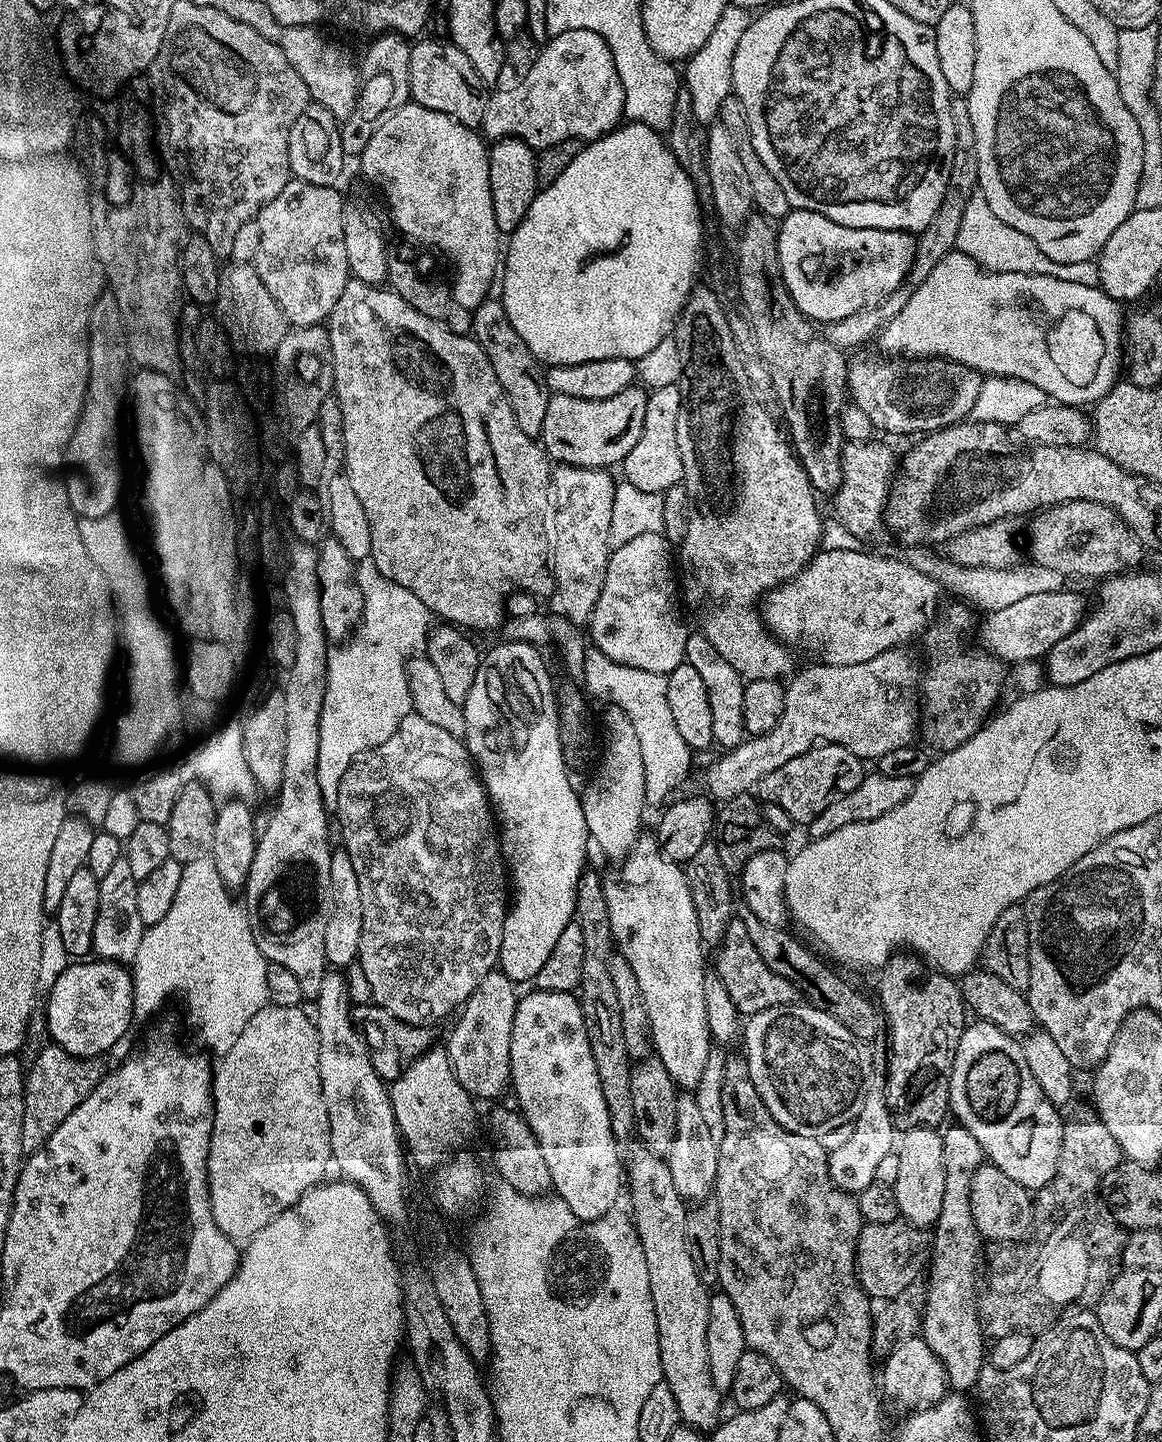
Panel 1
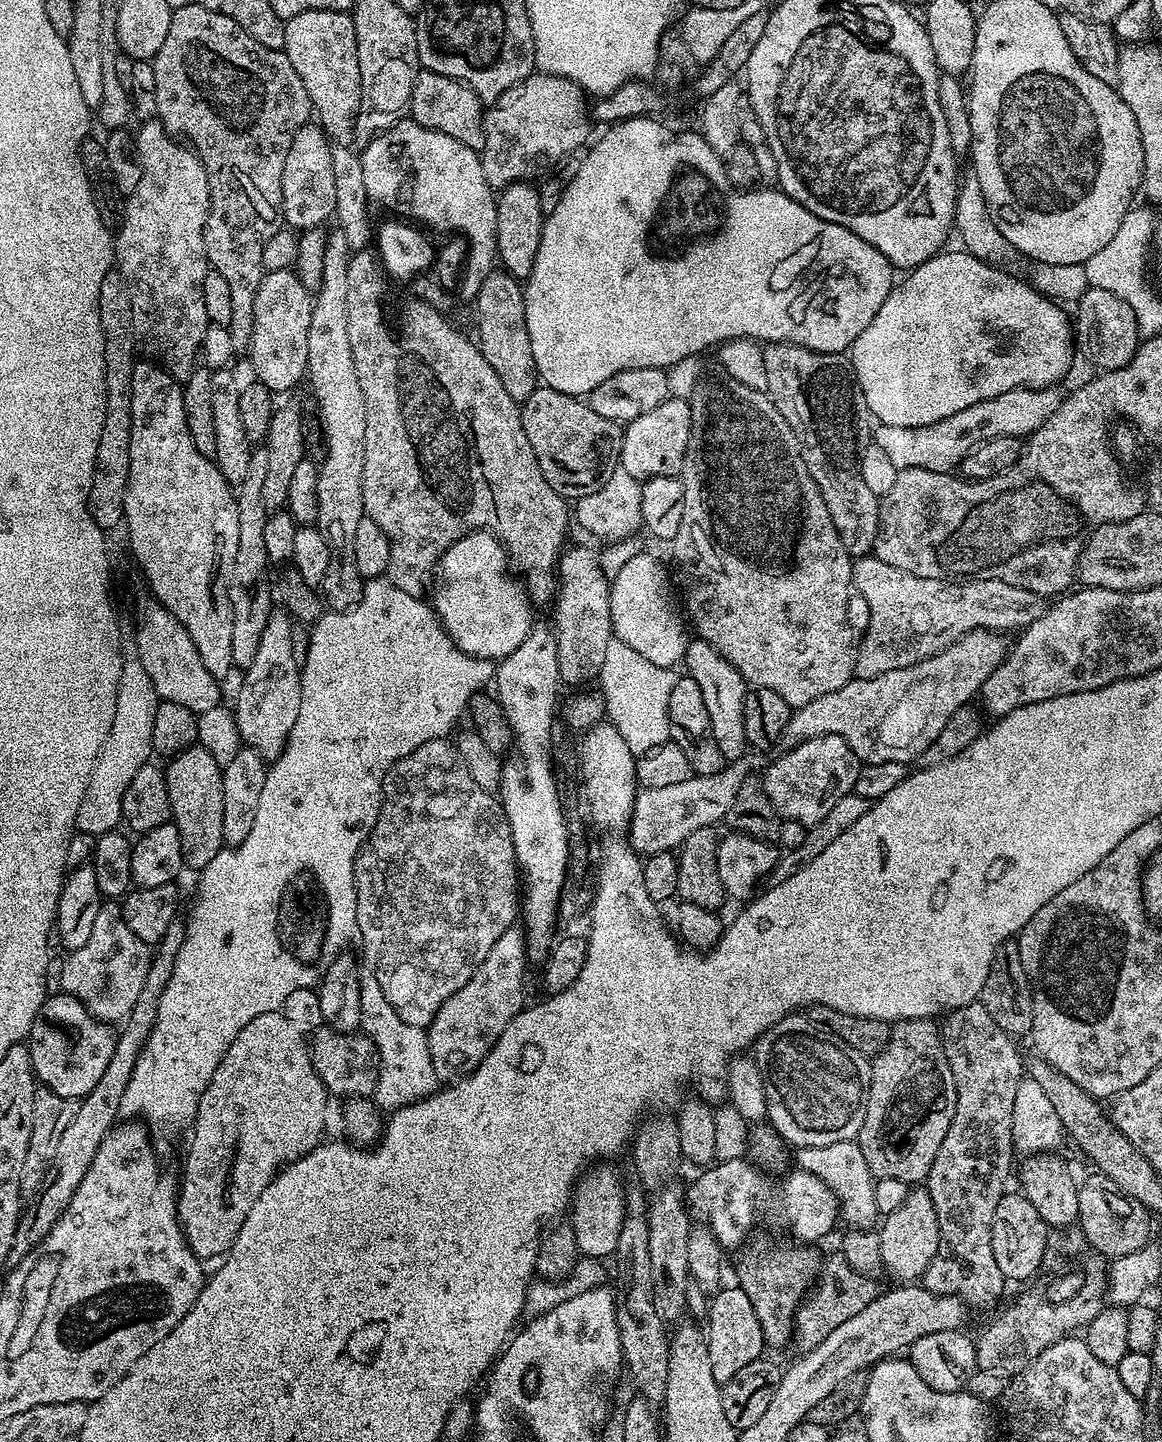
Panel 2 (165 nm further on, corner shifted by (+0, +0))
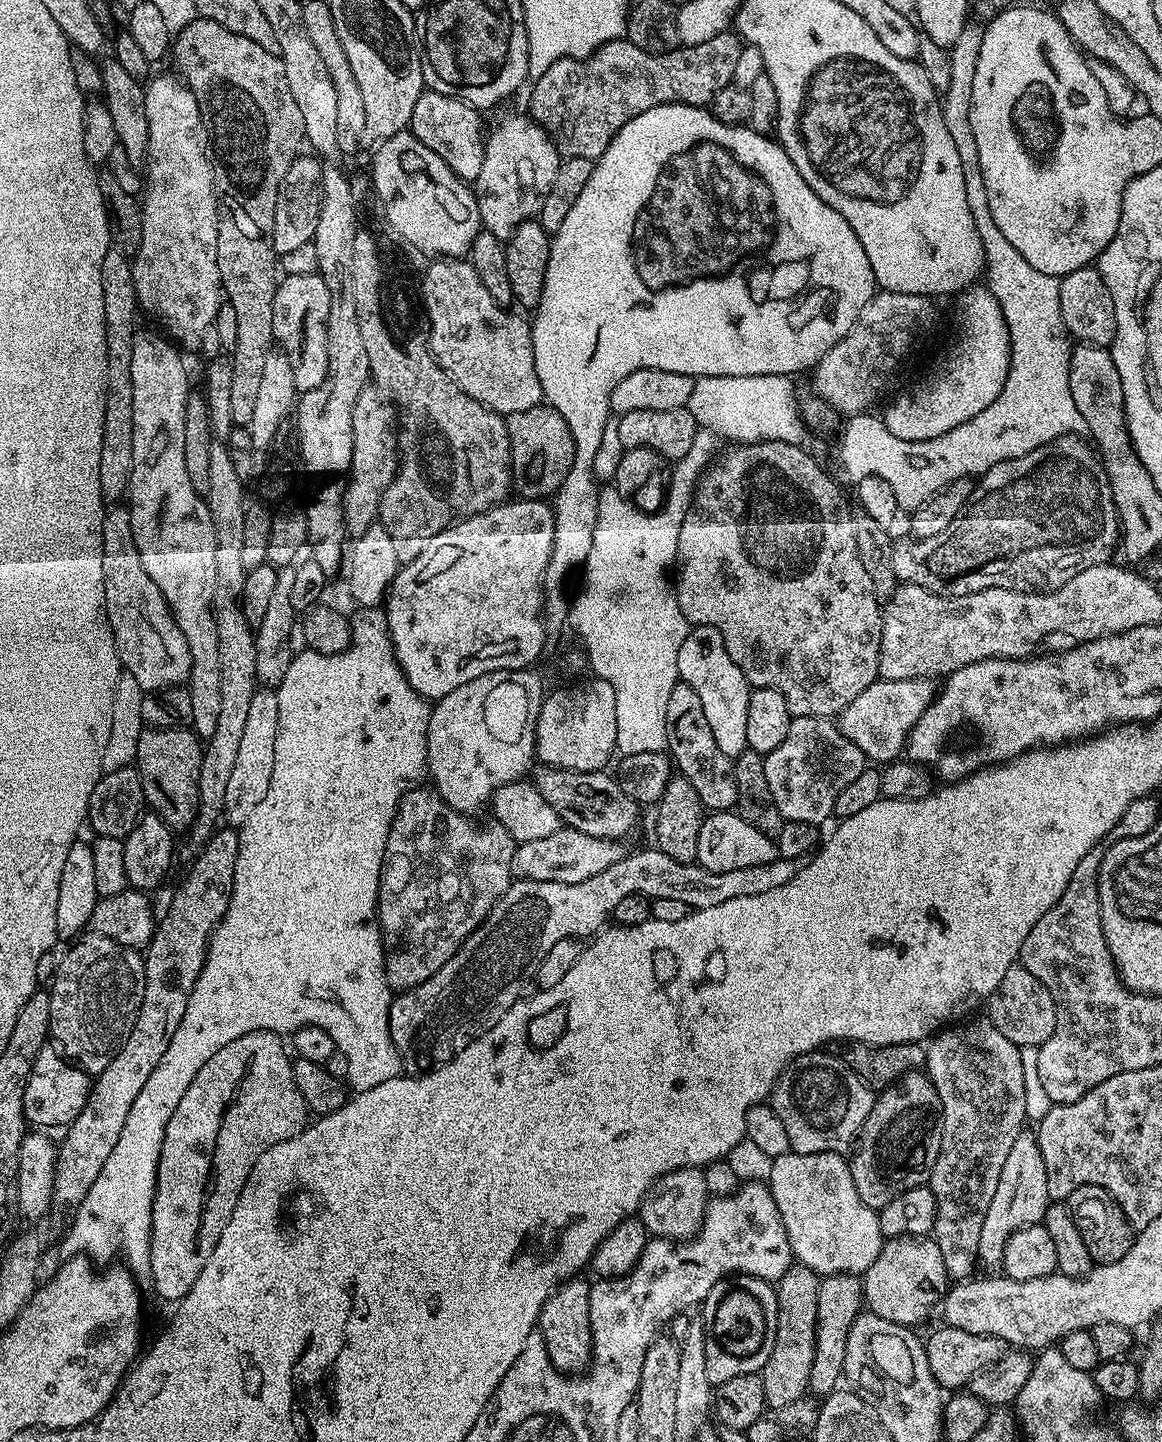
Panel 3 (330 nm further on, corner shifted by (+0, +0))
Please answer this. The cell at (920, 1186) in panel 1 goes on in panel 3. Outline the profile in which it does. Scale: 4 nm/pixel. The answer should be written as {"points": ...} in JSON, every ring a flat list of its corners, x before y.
{"points":[[923,1236,885,1239,878,1258,874,1258,874,1266,862,1274,862,1283,867,1311,905,1326,922,1323,934,1312,950,1287,946,1262,942,1262,942,1250,938,1250,935,1239]]}

